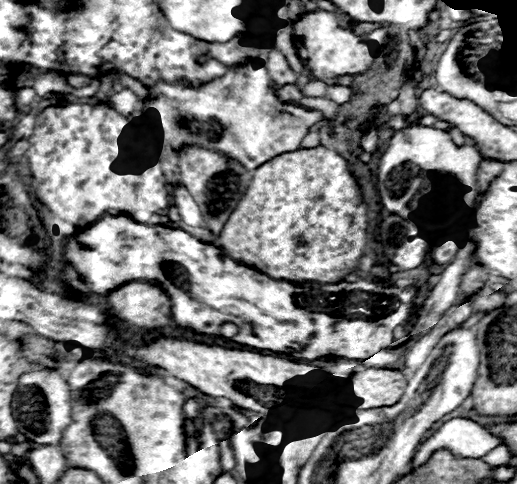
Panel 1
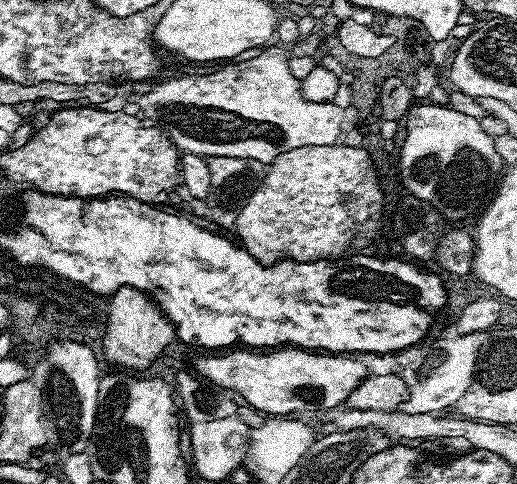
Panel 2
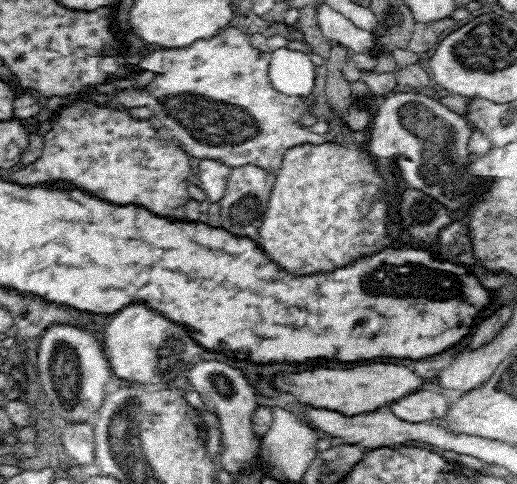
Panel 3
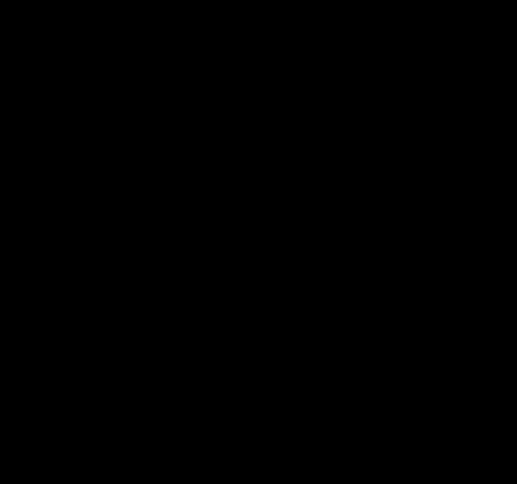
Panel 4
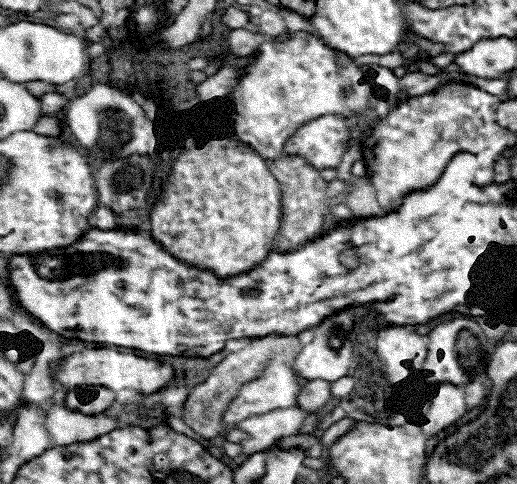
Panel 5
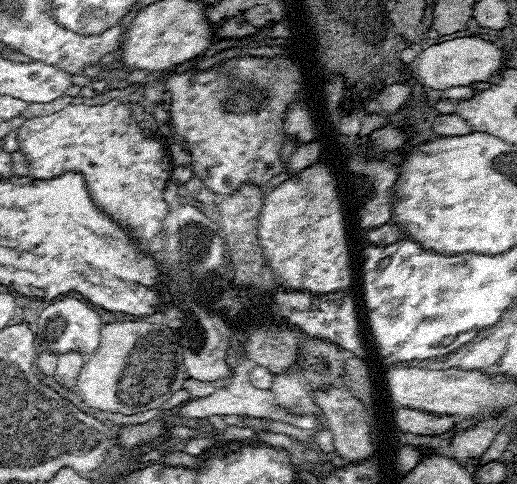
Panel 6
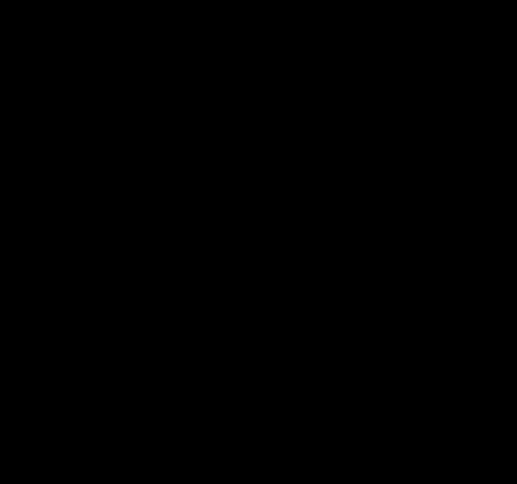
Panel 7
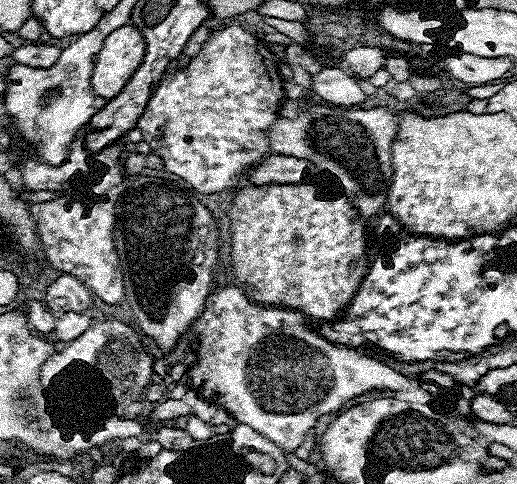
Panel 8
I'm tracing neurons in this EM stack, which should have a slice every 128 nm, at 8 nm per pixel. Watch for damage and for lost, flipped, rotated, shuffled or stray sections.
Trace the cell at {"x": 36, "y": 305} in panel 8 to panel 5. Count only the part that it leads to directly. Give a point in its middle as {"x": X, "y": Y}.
{"x": 473, "y": 393}

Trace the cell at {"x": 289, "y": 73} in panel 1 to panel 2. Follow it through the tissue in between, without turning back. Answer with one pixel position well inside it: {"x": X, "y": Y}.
{"x": 301, "y": 67}

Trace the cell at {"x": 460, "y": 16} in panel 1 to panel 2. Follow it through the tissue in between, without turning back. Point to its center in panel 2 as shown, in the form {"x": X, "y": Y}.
{"x": 471, "y": 0}

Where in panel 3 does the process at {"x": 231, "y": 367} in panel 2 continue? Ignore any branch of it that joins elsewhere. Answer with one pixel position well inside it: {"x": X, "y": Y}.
{"x": 361, "y": 390}

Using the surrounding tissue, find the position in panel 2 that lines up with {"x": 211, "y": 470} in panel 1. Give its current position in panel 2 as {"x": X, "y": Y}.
{"x": 175, "y": 476}

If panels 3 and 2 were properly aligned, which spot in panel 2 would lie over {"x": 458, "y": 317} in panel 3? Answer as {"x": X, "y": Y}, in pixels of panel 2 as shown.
{"x": 438, "y": 324}

